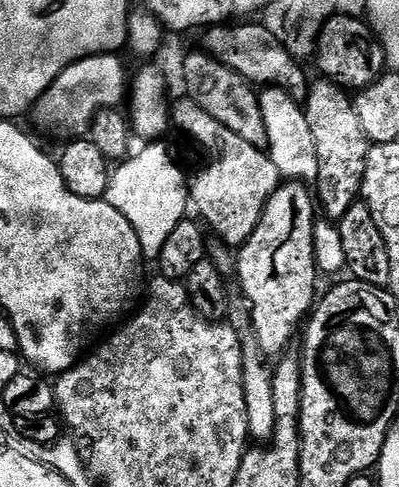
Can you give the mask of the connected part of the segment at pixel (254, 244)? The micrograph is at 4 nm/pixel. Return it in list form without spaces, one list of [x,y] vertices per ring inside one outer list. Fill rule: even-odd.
[[[289,180],[277,187],[262,211],[258,227],[254,227],[254,235],[239,246],[235,258],[235,276],[240,276],[244,297],[252,304],[251,330],[268,359],[279,358],[287,350],[284,348],[295,335],[296,328],[298,333],[318,300],[318,270],[312,234],[318,220],[318,209],[314,204],[313,190],[311,193],[308,189],[311,188],[303,181]]]

